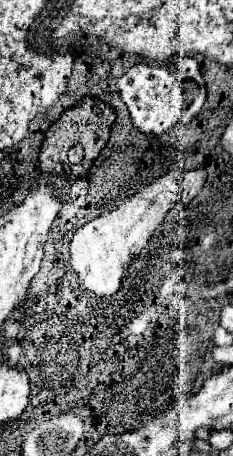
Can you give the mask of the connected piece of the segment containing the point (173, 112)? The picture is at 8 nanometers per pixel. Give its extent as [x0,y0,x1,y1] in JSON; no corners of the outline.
[119,56,205,134]

